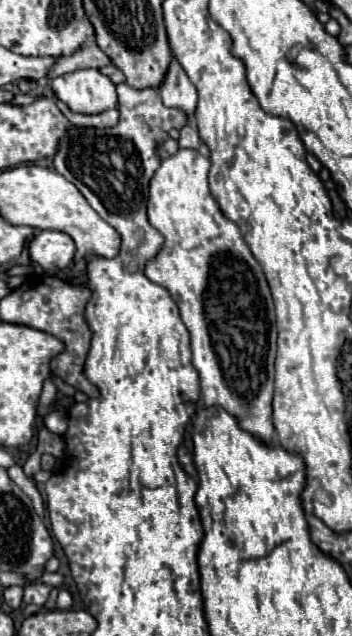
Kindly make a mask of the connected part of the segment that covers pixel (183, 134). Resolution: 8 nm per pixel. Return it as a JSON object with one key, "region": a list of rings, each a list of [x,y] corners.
{"region":[[[184,125],[180,129],[180,137],[178,137],[179,147],[190,147],[190,149],[198,149],[200,147],[200,135],[192,125]]]}

